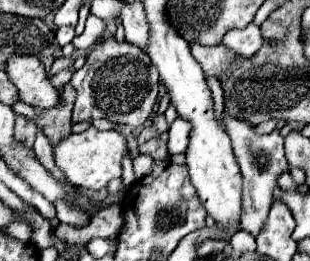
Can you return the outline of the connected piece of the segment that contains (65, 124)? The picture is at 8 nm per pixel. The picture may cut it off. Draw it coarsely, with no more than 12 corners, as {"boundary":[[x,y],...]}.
{"boundary":[[66,84],[56,108],[30,118],[52,146],[72,134],[70,112],[76,98]]}

